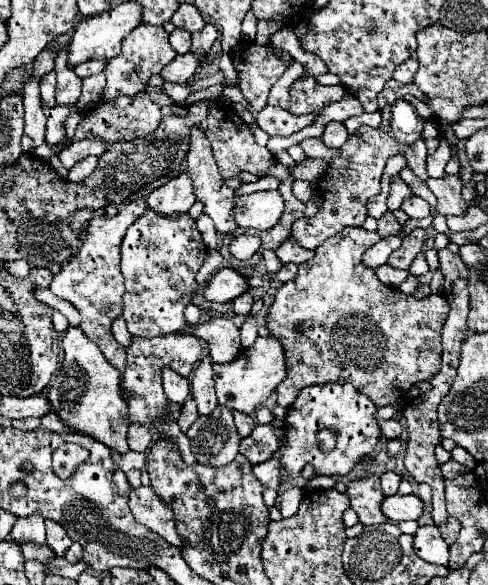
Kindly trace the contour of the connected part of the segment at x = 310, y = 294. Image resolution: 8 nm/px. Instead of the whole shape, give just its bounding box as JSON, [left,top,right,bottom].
[266,227,448,409]

